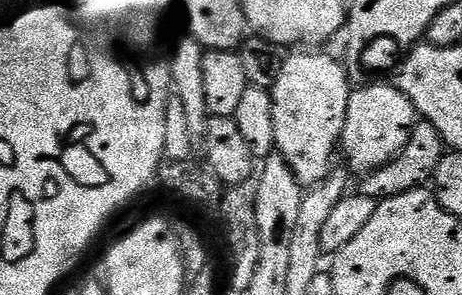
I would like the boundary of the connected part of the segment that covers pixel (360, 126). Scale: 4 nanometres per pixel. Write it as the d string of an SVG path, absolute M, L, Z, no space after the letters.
M393 83L370 84L359 92L358 89L351 91L340 141L340 152L346 155L345 163L349 171L357 174L377 172L392 162L400 150L404 150L415 123L416 113L412 102Z

